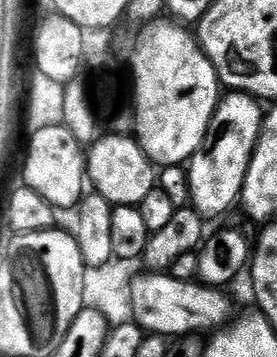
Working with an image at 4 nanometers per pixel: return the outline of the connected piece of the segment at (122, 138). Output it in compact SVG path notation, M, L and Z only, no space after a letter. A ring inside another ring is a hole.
M109 132L105 138L97 137L91 143L86 154L86 178L91 185L92 182L96 185L93 186L95 193L101 194L113 207L139 207L146 196L158 186L158 170L147 152L135 137L115 132Z

